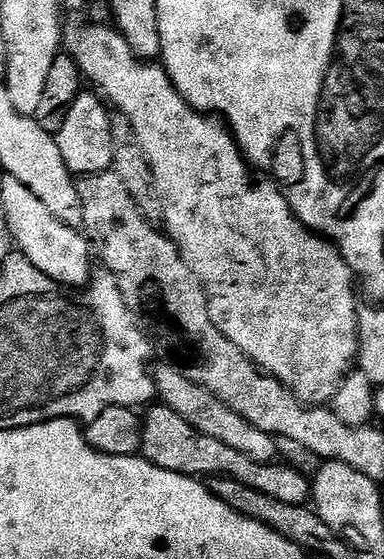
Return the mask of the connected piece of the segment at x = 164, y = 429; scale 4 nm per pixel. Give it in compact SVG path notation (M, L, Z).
M161 404L154 405L149 407L151 410L142 418L140 454L147 462L168 472L187 476L235 478L240 480L240 484L248 484L248 488L256 488L256 492L264 492L268 496L276 496L276 500L284 500L284 504L304 506L311 501L311 479L305 478L300 471L293 470L290 466L281 466L278 460L255 462L252 456L236 452L236 448L228 448L228 444L192 428L192 424L188 424L184 416L172 412L172 408Z

